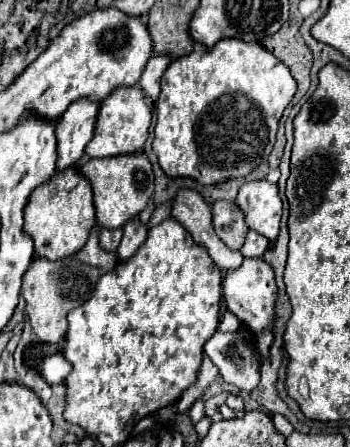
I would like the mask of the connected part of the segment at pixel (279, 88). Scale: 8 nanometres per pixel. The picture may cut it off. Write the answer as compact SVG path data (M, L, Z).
M224 38L218 40L218 44L214 44L212 48L196 42L194 50L188 56L180 56L174 58L172 64L168 66L168 70L162 76L162 92L160 98L156 100L156 128L154 128L154 142L152 142L152 150L158 156L158 162L162 166L162 170L166 172L166 176L190 176L194 180L198 180L200 184L218 184L230 178L240 178L252 172L252 168L256 168L260 162L264 162L268 158L268 154L274 148L274 140L276 140L276 130L278 130L278 120L282 118L284 108L288 106L288 102L292 100L296 92L296 80L292 78L288 66L284 62L280 62L272 52L268 52L262 44L258 42L242 42L238 38Z

